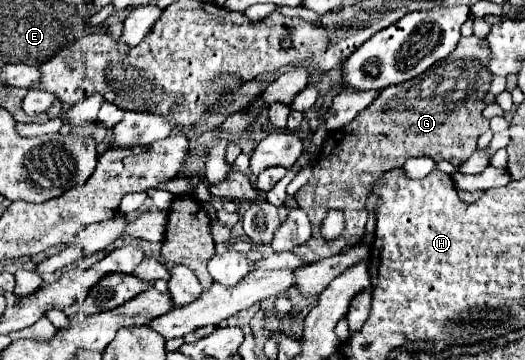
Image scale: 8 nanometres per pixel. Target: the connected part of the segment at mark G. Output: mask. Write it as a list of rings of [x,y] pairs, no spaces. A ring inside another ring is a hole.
[[[461,38],[449,58],[443,58],[437,66],[431,66],[417,78],[387,86],[355,120],[341,130],[329,132],[317,154],[311,184],[307,182],[295,194],[297,204],[307,212],[313,226],[311,238],[291,250],[295,256],[303,262],[315,262],[355,244],[365,234],[369,184],[385,170],[401,168],[413,156],[431,156],[437,162],[449,160],[455,166],[461,166],[475,152],[477,138],[489,130],[489,120],[481,114],[485,108],[481,100],[489,92],[491,80],[485,66],[487,56],[489,48],[483,46],[483,40],[467,42],[467,38]],[[329,208],[345,212],[345,230],[341,238],[325,242],[319,234],[319,226]]]

